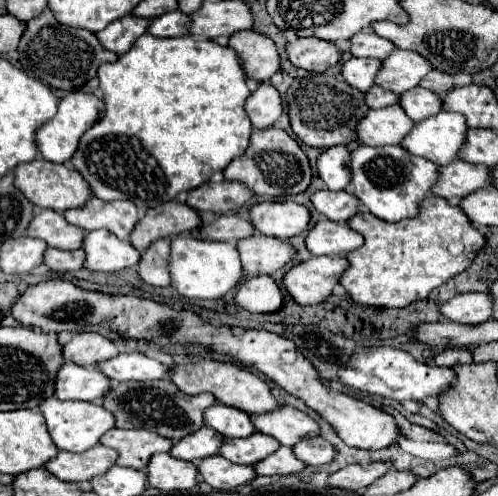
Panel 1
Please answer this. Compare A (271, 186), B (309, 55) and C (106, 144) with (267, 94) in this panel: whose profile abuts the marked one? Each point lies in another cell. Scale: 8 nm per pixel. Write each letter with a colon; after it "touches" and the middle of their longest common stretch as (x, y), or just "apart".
A: touches (264, 128)
B: apart
C: touches (246, 111)

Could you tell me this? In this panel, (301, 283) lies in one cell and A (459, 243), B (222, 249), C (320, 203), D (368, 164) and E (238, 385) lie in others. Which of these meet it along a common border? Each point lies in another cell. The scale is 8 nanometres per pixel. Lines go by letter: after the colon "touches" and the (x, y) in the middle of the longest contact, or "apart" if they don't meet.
A: touches (345, 270)
B: apart
C: apart
D: apart
E: apart

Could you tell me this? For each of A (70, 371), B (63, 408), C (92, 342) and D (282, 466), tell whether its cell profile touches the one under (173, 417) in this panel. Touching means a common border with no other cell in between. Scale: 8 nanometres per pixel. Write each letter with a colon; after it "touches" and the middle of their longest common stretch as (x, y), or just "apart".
A: touches (107, 392)
B: touches (110, 412)
C: apart
D: apart

